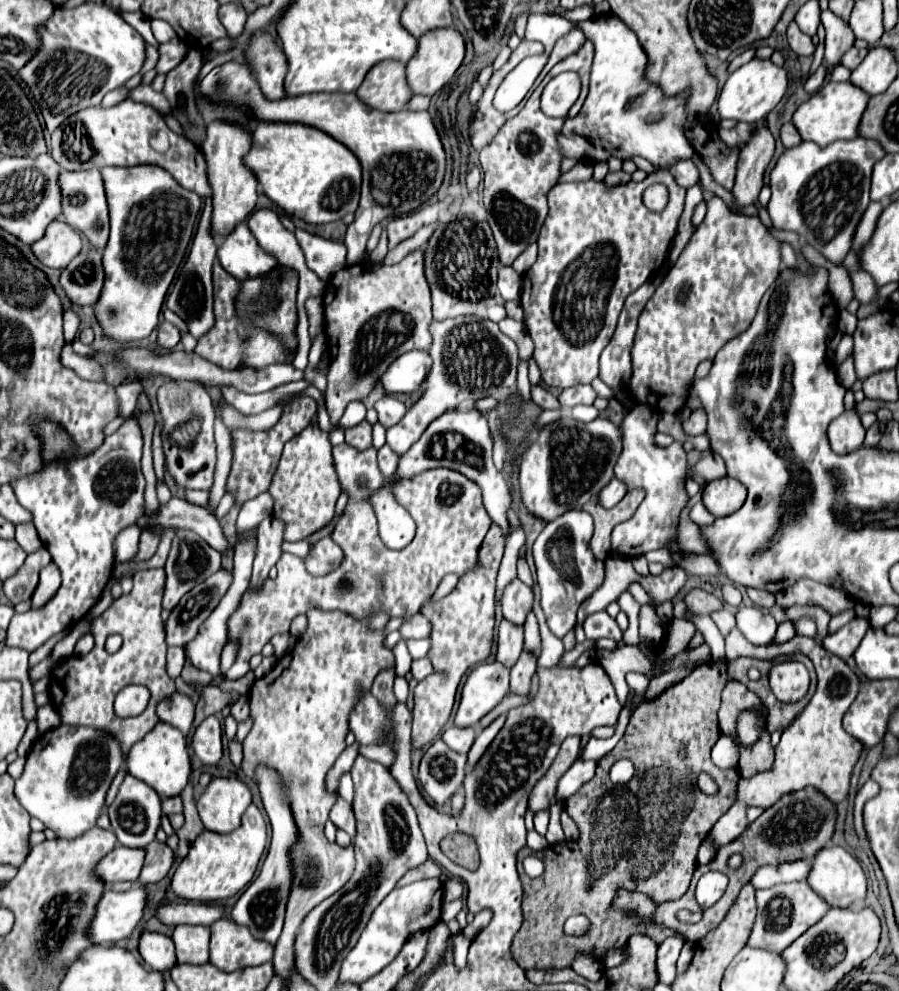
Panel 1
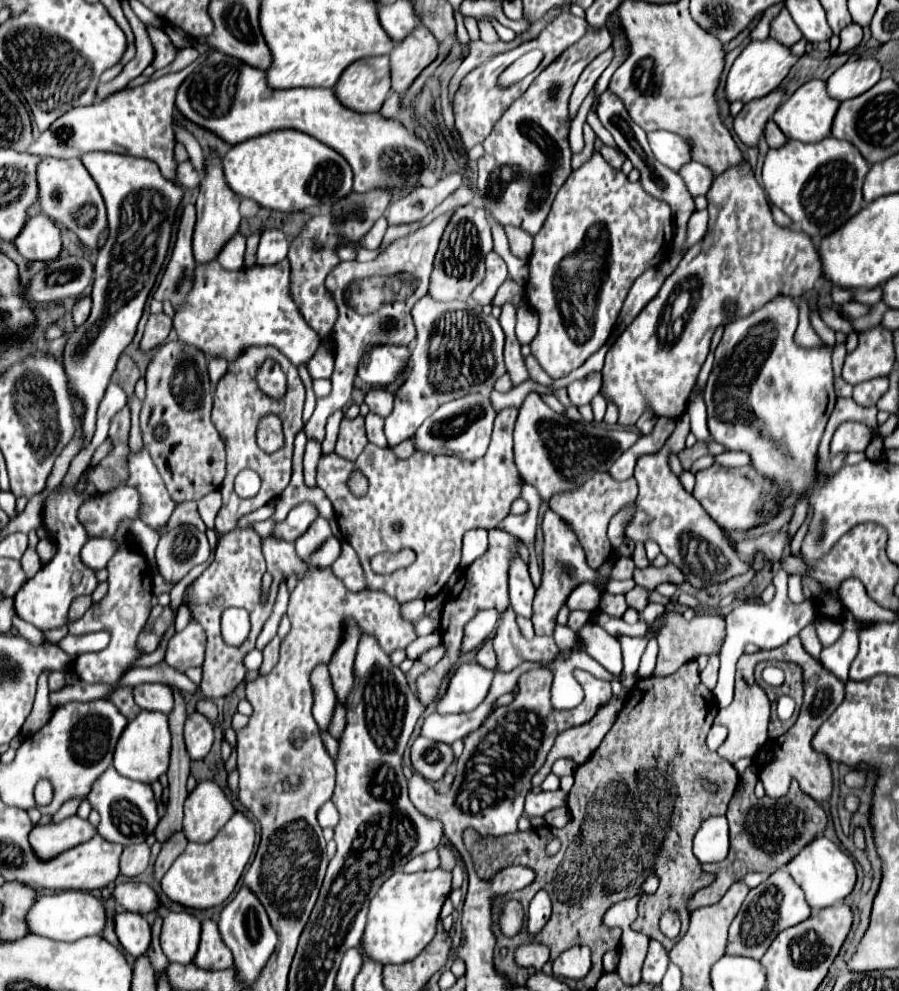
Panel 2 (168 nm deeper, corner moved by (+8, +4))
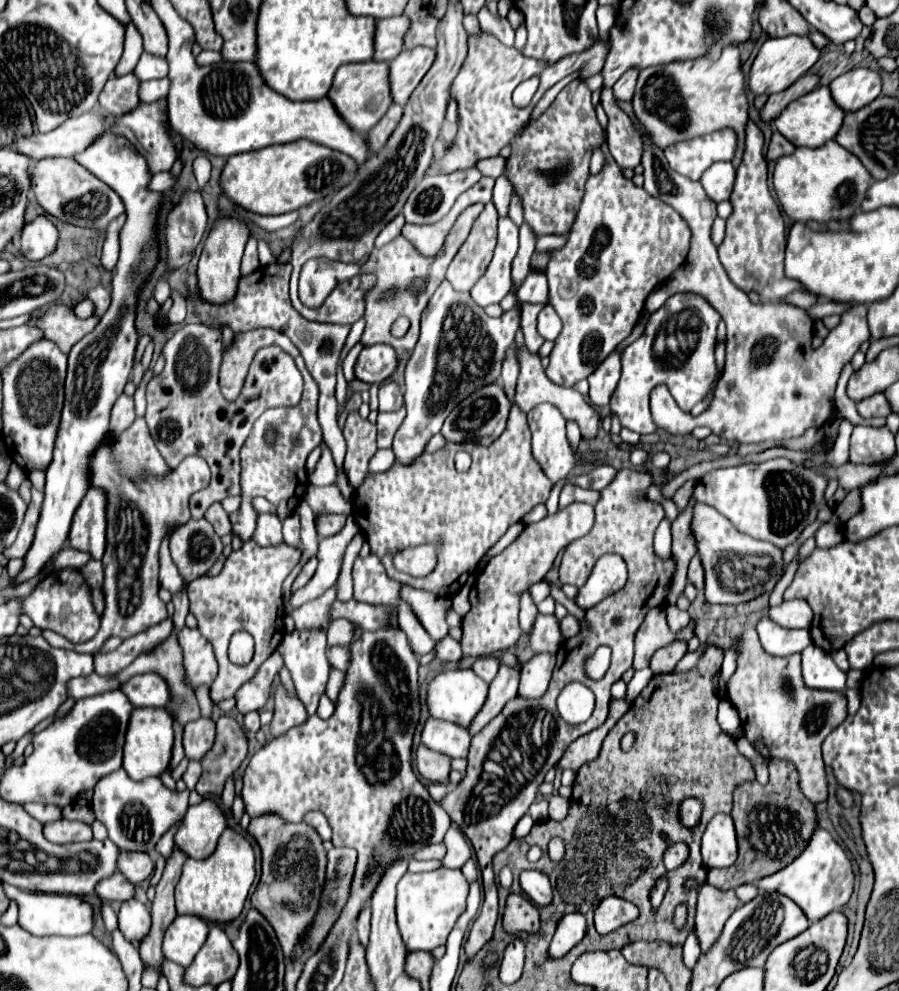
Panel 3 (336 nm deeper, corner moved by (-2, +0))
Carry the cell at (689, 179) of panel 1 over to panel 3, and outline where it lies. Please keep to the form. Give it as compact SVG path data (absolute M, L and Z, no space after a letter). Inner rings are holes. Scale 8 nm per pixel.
M714 163L712 167L708 167L700 179L706 195L714 201L726 201L732 193L732 185L734 185L734 177L736 177L736 169L732 167L732 163Z

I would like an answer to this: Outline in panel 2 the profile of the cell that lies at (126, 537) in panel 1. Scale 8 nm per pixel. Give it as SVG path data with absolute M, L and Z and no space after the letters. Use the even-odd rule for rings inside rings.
M90 539L84 547L82 547L82 563L94 571L104 569L106 563L110 561L110 555L114 555L114 551L118 549L118 545L112 539Z

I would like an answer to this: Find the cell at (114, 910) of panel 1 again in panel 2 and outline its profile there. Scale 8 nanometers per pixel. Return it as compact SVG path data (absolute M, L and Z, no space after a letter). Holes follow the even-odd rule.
M60 891L52 895L38 895L26 913L26 927L30 933L48 937L54 941L74 941L90 935L100 935L104 929L104 905L102 899L86 891Z

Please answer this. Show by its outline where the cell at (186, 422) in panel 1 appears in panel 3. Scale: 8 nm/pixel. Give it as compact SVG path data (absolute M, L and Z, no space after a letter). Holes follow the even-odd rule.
M184 325L162 347L164 369L148 381L146 387L146 423L156 441L158 451L176 469L188 455L200 455L212 471L210 485L190 497L190 515L200 519L204 511L230 495L240 495L240 447L248 437L252 423L272 407L290 407L300 401L302 375L294 359L280 347L270 345L256 353L248 379L236 403L222 397L218 387L218 371L222 363L222 335L206 325Z

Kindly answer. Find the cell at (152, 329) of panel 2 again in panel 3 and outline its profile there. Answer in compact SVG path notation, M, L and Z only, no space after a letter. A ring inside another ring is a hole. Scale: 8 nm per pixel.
M172 293L172 299L174 299L174 305L168 311L168 321L174 325L180 325L186 317L186 301L184 301L182 293Z

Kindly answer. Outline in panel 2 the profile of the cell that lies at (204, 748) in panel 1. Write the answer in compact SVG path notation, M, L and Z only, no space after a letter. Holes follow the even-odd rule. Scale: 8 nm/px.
M192 713L184 725L184 741L192 761L198 761L208 755L214 741L214 727L202 713Z

